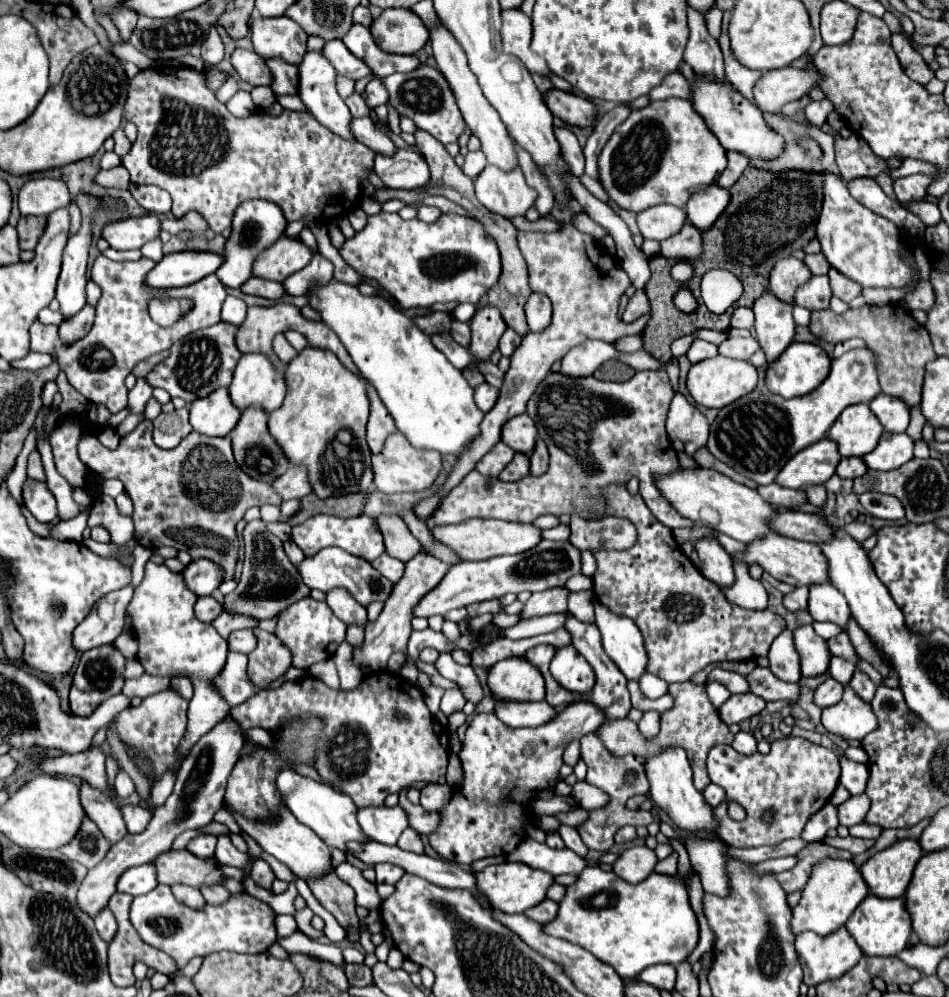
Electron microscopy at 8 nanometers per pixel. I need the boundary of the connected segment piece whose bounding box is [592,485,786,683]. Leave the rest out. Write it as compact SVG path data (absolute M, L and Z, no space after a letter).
M608 485L602 489L606 507L604 515L620 515L634 523L638 531L638 539L634 547L624 551L614 549L594 549L592 555L596 559L596 573L594 573L594 593L600 603L612 607L612 611L630 617L644 637L644 647L648 651L648 673L664 679L666 683L676 681L690 681L694 673L702 671L706 665L716 661L744 661L756 659L758 655L766 655L770 643L786 629L786 621L772 613L772 611L748 611L738 605L732 605L724 599L724 593L704 579L704 575L694 567L694 563L682 553L680 545L676 543L672 531L660 525L650 509L646 507L640 495L630 495L626 485Z

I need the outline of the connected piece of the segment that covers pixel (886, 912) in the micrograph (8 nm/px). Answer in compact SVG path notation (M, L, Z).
M870 893L864 899L864 903L860 903L860 907L856 907L856 911L852 913L852 917L846 923L846 929L850 931L850 935L856 939L856 943L860 945L860 949L866 955L892 957L908 945L908 939L912 933L912 921L910 921L910 913L906 911L906 899L904 897L880 899Z

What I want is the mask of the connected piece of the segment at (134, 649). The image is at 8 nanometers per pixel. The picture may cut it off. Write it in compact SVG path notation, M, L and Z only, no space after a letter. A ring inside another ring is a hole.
M122 633L116 641L114 641L116 649L126 657L126 659L136 659L136 653L138 653L138 643L134 639L132 633Z

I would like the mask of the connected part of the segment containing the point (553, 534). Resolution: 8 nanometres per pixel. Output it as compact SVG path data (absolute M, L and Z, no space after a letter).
M556 525L550 531L542 531L542 537L550 541L566 541L570 537L570 529L566 525Z

